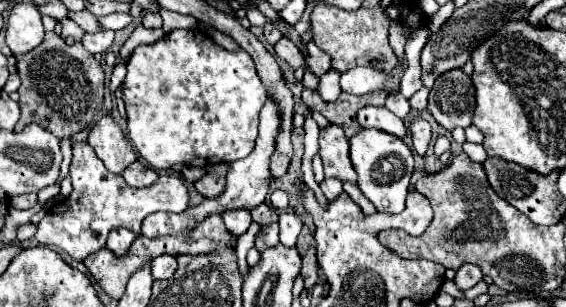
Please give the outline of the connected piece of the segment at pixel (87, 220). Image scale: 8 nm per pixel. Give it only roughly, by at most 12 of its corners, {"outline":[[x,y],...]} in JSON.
{"outline":[[72,143],[72,195],[36,231],[44,247],[84,261],[116,227],[140,235],[156,211],[188,209],[186,185],[144,189]]}

